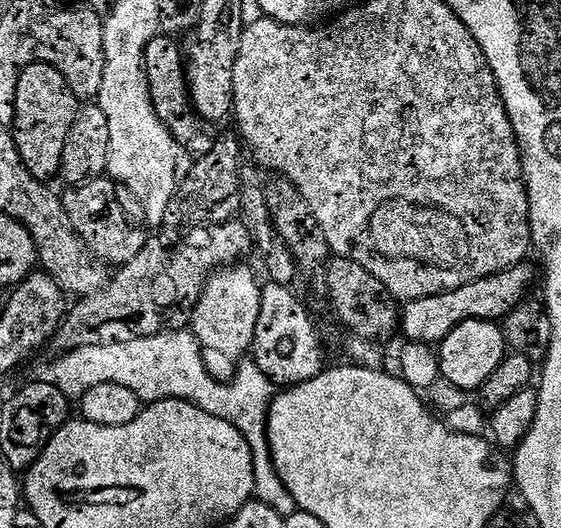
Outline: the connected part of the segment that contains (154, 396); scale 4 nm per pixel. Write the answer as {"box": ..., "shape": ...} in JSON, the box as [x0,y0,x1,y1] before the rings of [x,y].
{"box":[40,329,296,508],"shape":[[[188,329],[168,330],[156,336],[136,337],[112,344],[82,345],[58,356],[43,369],[40,379],[58,387],[70,401],[78,401],[91,387],[110,382],[130,388],[141,402],[147,404],[165,400],[189,401],[218,419],[226,419],[226,423],[238,427],[238,431],[248,440],[254,459],[255,500],[272,508],[296,505],[294,495],[290,495],[284,478],[276,471],[268,446],[268,412],[274,396],[274,382],[261,373],[255,361],[241,360],[231,374],[232,381],[217,383],[216,389],[220,393],[196,393],[196,388],[203,381],[210,380],[214,373],[197,337]]]}

